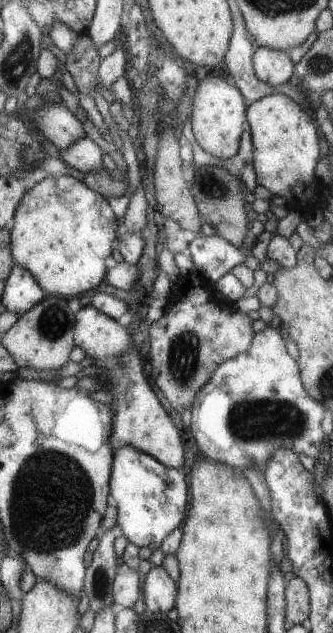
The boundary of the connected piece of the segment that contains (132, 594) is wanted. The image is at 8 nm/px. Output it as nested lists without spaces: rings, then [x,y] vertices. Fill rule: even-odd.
[[[125,563],[118,566],[117,576],[113,581],[113,588],[110,590],[111,594],[113,594],[113,604],[117,604],[117,609],[131,609],[139,596],[141,596],[139,575],[138,570],[129,568]]]

